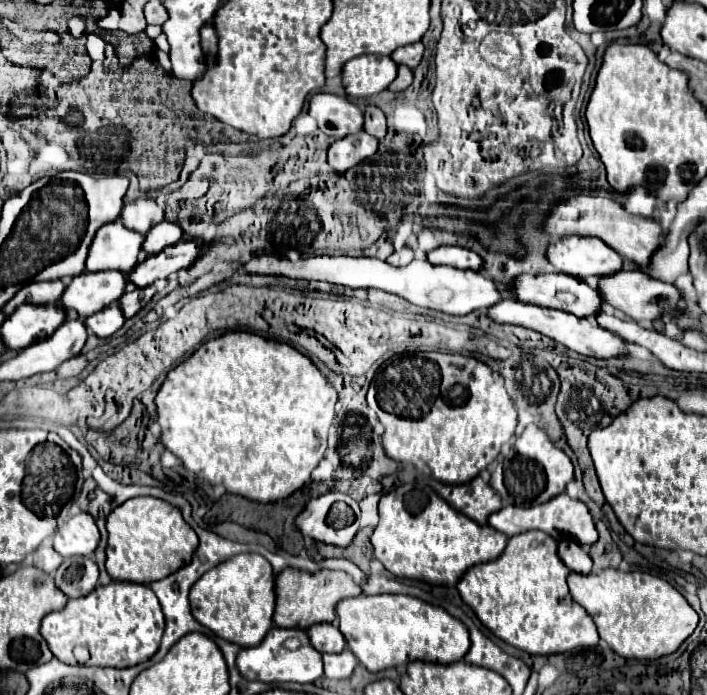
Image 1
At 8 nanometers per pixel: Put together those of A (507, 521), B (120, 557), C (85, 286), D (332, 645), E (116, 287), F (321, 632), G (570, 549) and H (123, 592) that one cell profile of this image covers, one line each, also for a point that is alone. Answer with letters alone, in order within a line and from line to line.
A
B
C E
D F
G
H

